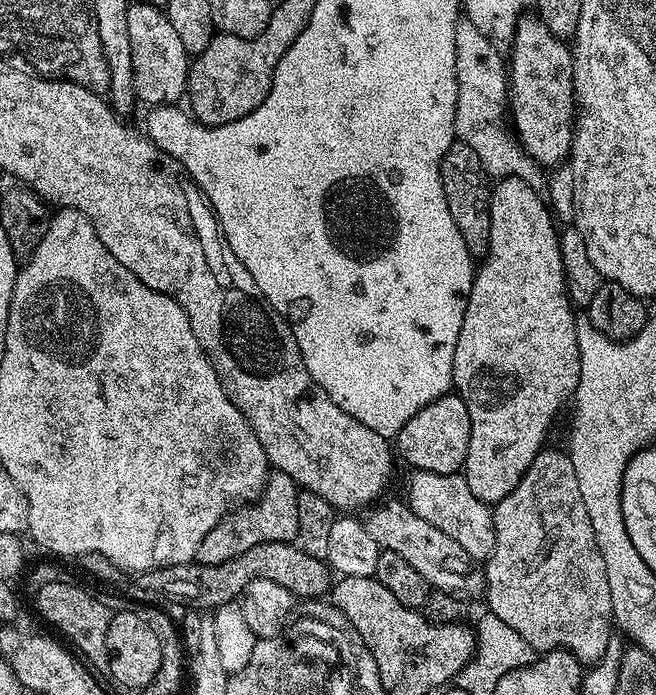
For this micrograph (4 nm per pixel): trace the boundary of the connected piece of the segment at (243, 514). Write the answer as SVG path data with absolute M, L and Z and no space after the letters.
M273 471L268 481L264 483L264 490L260 497L251 501L247 506L237 507L223 516L202 538L202 546L198 546L195 563L221 564L230 558L238 558L238 554L246 554L246 550L254 546L262 546L262 542L276 542L277 540L295 541L298 534L298 494L301 489L290 478L290 474Z

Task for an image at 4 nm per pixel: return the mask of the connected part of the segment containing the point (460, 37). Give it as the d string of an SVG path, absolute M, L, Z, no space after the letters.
M461 18L456 23L454 30L454 62L456 63L456 77L458 78L458 102L454 122L456 123L456 135L459 143L470 146L474 154L482 162L482 166L490 170L491 175L496 178L505 176L516 176L522 182L526 182L535 192L544 194L548 191L548 176L545 169L524 153L524 148L519 140L507 127L503 128L500 123L505 123L506 113L510 108L510 89L508 87L508 74L506 71L505 57L500 57L500 52L495 48L493 37L482 34L478 26L467 18Z

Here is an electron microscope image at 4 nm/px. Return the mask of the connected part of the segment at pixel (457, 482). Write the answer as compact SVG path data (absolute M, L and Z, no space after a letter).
M413 471L408 480L408 497L406 503L418 518L426 518L442 534L450 534L470 559L477 562L487 561L494 550L494 518L493 509L474 498L470 486L466 486L463 475L434 474L433 472Z

